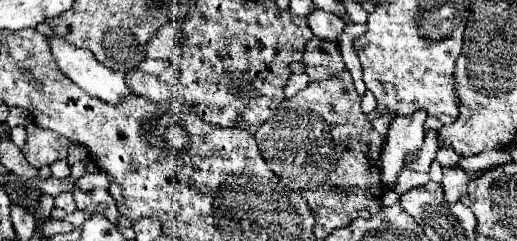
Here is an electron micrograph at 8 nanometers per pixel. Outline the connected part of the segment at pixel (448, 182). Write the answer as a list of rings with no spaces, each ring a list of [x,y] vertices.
[[[443,168],[441,186],[443,186],[445,200],[447,200],[449,204],[457,202],[459,196],[465,194],[467,182],[469,182],[469,174],[467,174],[465,170],[461,170],[461,168]]]

